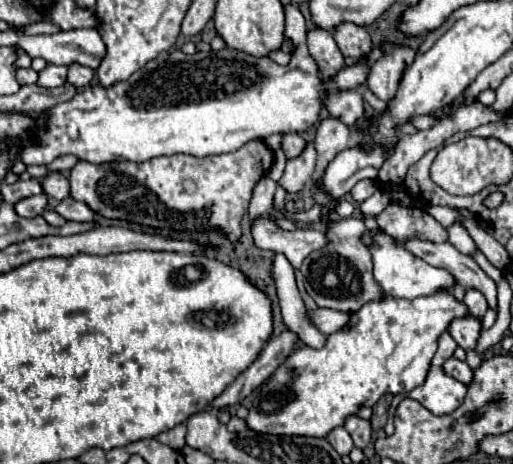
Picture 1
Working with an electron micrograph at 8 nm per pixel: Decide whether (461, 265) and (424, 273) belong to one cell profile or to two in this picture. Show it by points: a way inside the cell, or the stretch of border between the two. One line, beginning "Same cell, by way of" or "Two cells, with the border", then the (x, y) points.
Two cells, with the border (408, 251), (425, 260), (427, 264), (450, 272), (451, 276), (454, 276), (455, 279), (454, 287), (450, 289)

